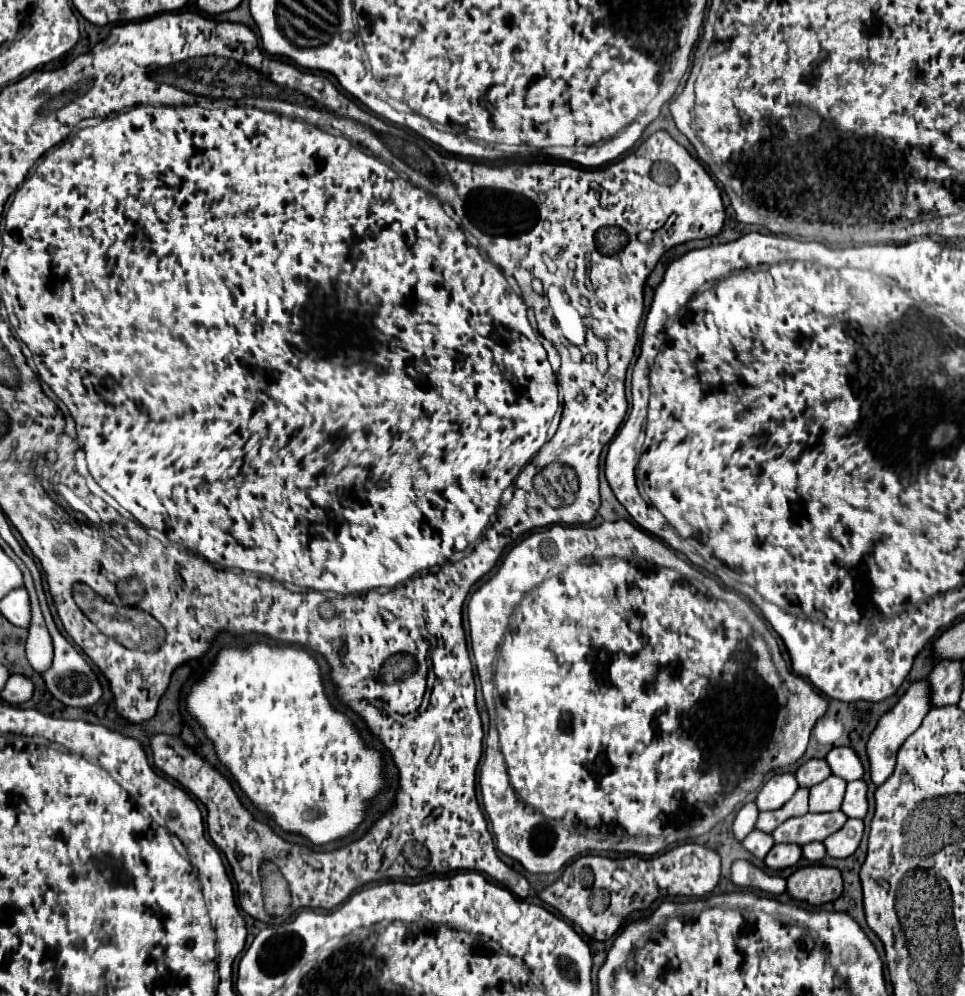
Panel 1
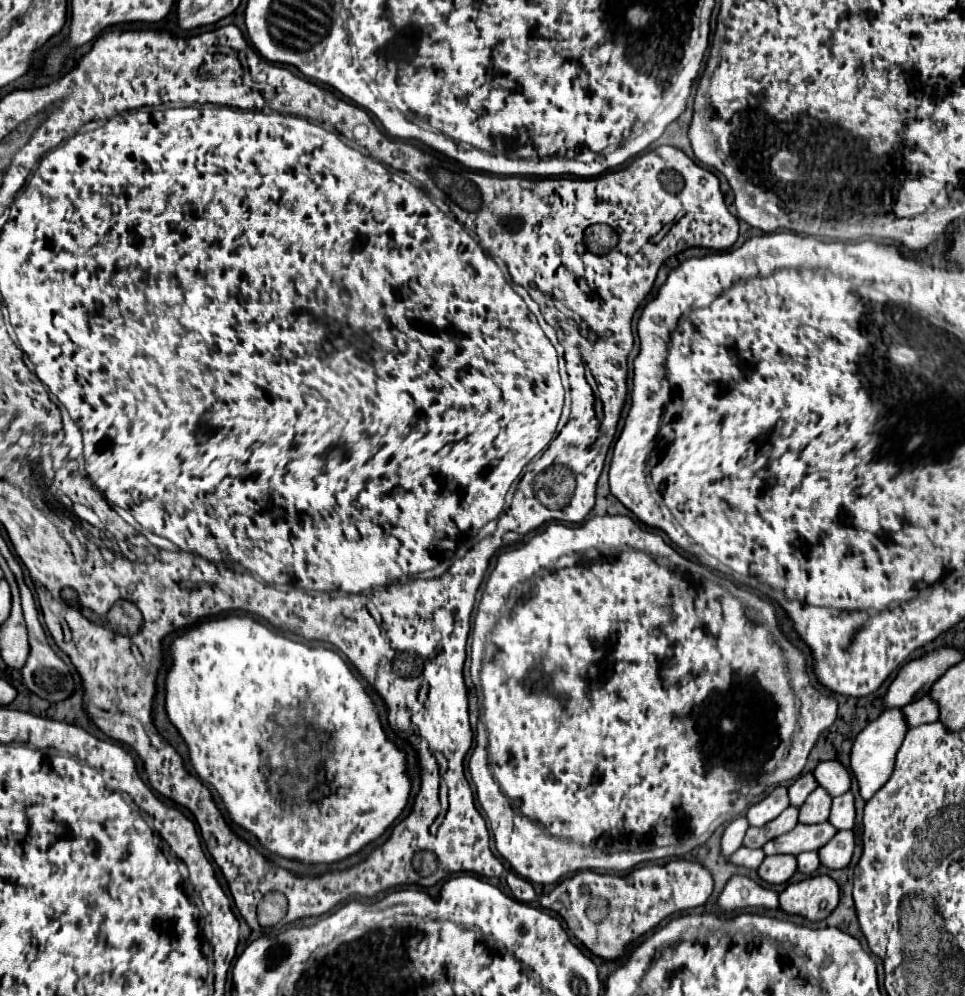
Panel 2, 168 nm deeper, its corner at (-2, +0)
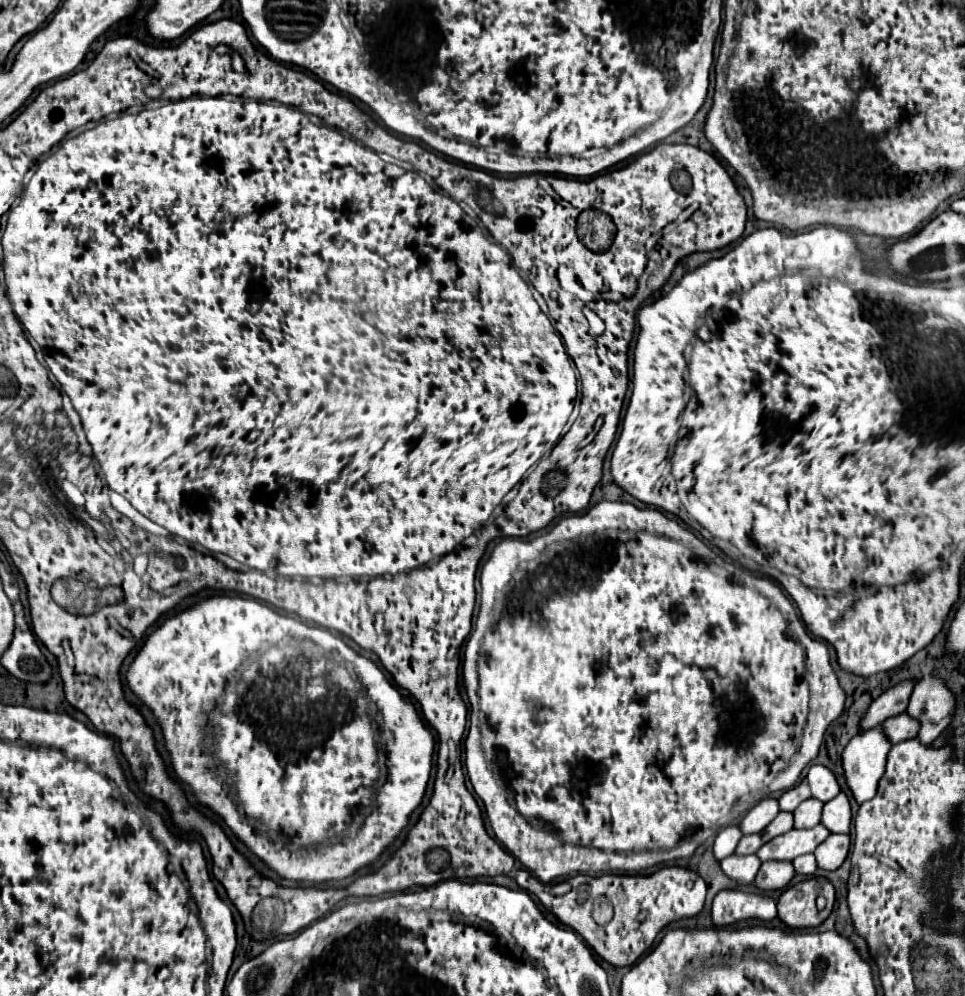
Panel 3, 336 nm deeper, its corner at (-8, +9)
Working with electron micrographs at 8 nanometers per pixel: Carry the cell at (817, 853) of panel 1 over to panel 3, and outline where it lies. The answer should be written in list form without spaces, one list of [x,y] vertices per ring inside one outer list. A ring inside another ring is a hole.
[[[813,855],[797,857],[797,861],[793,861],[793,867],[795,867],[795,873],[805,875],[805,877],[815,875],[815,871],[817,871],[817,863],[815,863],[815,857]]]

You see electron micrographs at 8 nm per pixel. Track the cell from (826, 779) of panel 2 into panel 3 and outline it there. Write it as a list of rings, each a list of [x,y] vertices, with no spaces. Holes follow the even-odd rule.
[[[811,765],[809,773],[807,773],[807,781],[809,781],[811,797],[819,799],[823,803],[833,799],[841,791],[839,785],[837,785],[835,775],[827,767],[823,767],[823,765]]]

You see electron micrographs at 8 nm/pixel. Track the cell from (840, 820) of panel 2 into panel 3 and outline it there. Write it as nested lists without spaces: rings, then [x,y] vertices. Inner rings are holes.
[[[839,793],[835,799],[823,805],[821,825],[829,829],[829,833],[849,833],[851,825],[851,807],[845,793]]]

